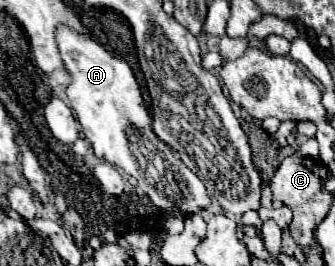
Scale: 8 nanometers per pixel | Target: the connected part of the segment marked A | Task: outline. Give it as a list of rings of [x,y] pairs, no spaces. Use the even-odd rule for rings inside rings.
[[[65,25],[57,29],[57,43],[61,59],[71,75],[71,83],[67,87],[71,109],[83,127],[85,139],[93,145],[95,155],[135,177],[139,189],[161,211],[193,215],[207,209],[211,205],[211,197],[201,179],[189,171],[177,153],[153,133],[153,119],[143,105],[141,89],[131,67],[123,59],[105,51],[89,35],[77,35]]]

